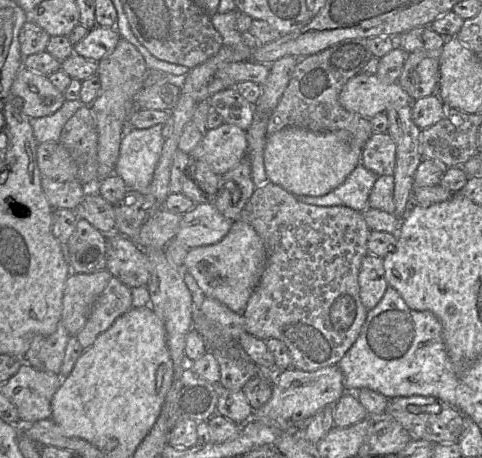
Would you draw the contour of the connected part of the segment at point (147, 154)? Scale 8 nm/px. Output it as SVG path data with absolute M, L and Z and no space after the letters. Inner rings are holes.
M163 126L128 128L122 137L114 174L123 179L128 190L148 193L165 142Z

